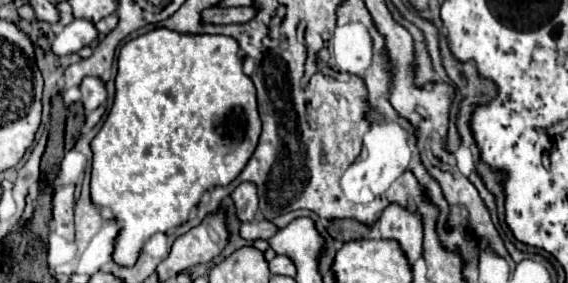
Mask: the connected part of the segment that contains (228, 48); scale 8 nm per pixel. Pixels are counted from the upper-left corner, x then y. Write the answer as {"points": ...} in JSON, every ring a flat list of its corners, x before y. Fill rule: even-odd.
{"points":[[155,28,139,38,129,40,121,52,119,52,119,72,115,78,117,94,111,112,107,114,107,120,99,134,93,138,91,148,93,148,93,170,91,170,91,200,93,204,101,208,111,208,113,216,119,220,121,234,115,244,113,260,121,266,131,266,137,260,137,254,143,246,143,242,157,234,157,232,167,232,171,228,177,228,183,224,189,216,189,210,201,200,201,194,211,188,211,186,227,186,231,180,237,178,237,174,245,168,247,160,251,158,259,134,261,134,261,120,257,112,257,100,255,100,255,86,249,76,243,74,243,58,239,56,239,44,231,36,219,36,219,34,181,34,173,32,167,28]]}

